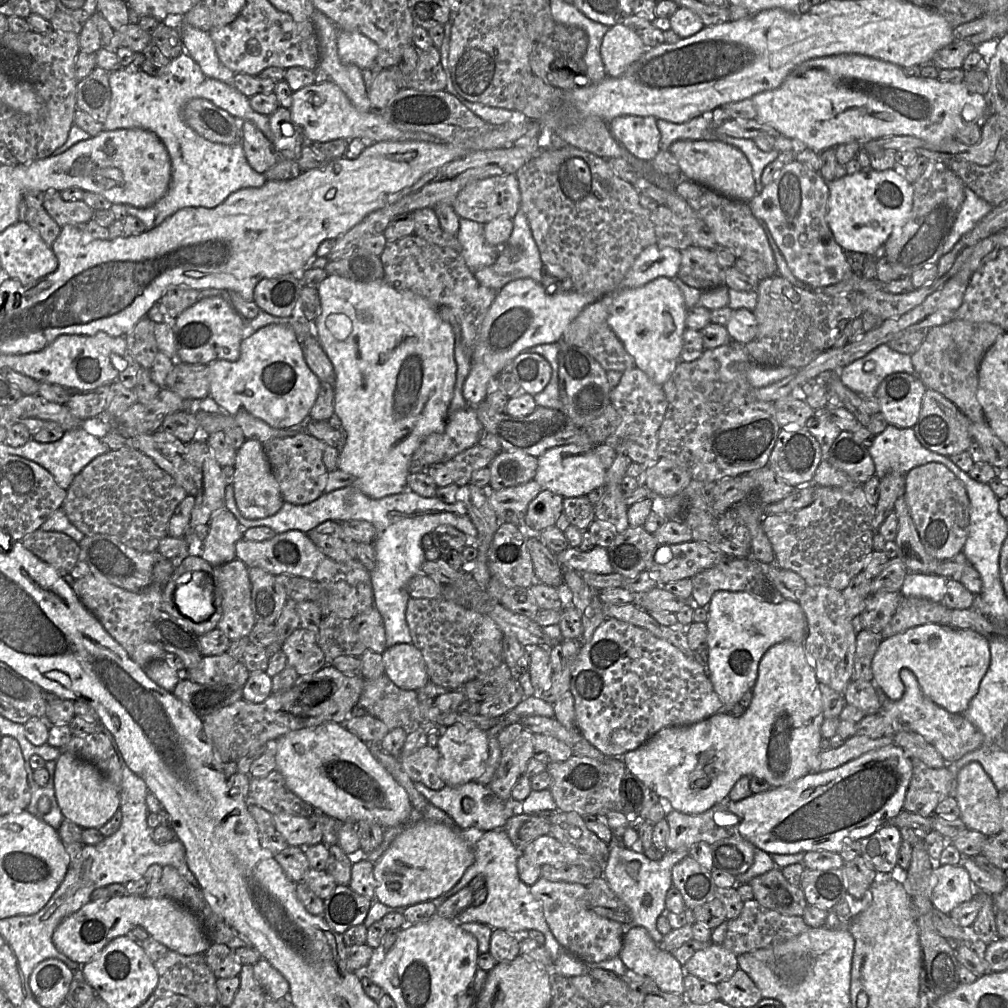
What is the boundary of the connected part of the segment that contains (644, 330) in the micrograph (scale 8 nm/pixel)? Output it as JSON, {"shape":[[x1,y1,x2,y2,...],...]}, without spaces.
{"shape":[[658,277,643,286,620,289,609,296,609,327,633,358,635,367,662,386,681,361,688,308,680,289,672,279]]}

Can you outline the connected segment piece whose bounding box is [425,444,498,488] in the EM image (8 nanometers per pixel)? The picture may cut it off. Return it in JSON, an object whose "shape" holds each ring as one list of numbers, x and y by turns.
{"shape":[[477,444,447,462,427,467,425,471,438,488,452,484,463,488,470,483,472,473,488,467,497,454]]}

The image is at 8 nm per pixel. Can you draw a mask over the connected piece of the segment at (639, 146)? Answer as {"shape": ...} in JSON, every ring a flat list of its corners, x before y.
{"shape":[[617,116,608,122,612,135,636,158,651,162,660,149,661,134,653,116]]}

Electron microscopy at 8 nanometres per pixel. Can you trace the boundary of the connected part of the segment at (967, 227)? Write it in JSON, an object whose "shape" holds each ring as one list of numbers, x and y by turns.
{"shape":[[966,186,964,188,964,194,964,202,949,237,956,233,960,235,960,239,964,234,971,231,975,225,993,209,991,204,978,197]]}

